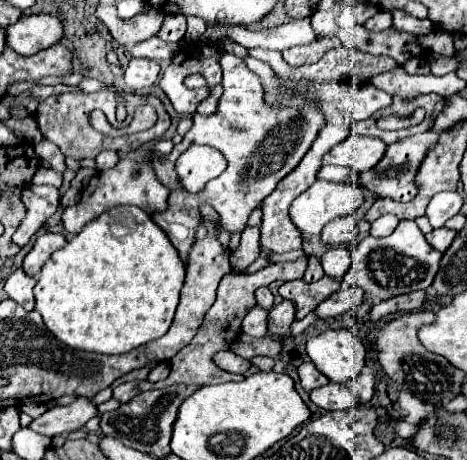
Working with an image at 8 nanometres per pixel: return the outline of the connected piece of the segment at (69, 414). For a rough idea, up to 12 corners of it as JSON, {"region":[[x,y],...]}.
{"region":[[89,397],[47,409],[31,429],[55,437],[81,429],[97,413]]}

